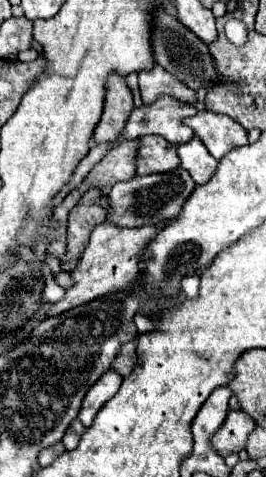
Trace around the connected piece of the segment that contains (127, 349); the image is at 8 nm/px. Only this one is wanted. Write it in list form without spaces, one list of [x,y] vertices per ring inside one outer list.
[[[130,341],[130,343],[122,345],[118,359],[114,359],[114,363],[112,363],[112,369],[126,377],[126,375],[132,373],[134,367],[136,367],[136,343]]]

